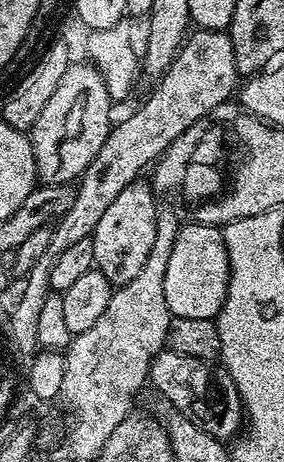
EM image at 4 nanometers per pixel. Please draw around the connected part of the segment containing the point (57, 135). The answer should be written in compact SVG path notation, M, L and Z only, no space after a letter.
M69 64L66 75L62 75L57 89L54 90L54 95L50 95L50 103L46 103L42 115L38 115L38 119L30 130L30 140L36 160L36 176L46 185L66 185L75 182L84 174L86 167L90 167L94 155L98 155L98 151L102 151L102 143L106 143L106 135L110 122L113 120L112 101L114 101L114 97L108 92L104 76L95 65L83 64Z

